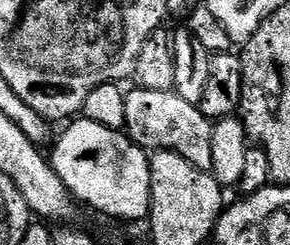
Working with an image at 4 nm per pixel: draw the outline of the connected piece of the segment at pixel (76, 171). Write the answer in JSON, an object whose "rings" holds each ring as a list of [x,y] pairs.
{"rings":[[[76,119],[68,127],[69,129],[57,139],[56,150],[50,153],[51,167],[58,175],[58,179],[62,179],[68,192],[77,202],[85,201],[90,208],[97,209],[108,217],[117,217],[120,221],[140,221],[143,217],[145,220],[152,208],[152,180],[148,170],[149,154],[139,145],[132,144],[131,140],[120,135],[96,137],[98,126],[90,120]]]}

